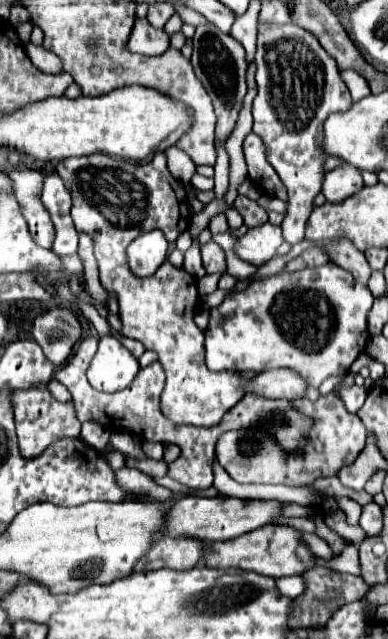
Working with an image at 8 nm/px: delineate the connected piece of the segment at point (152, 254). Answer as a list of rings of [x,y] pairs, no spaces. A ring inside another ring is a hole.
[[[152,230],[138,236],[126,250],[128,266],[136,276],[152,276],[166,260],[168,242],[162,232]]]

